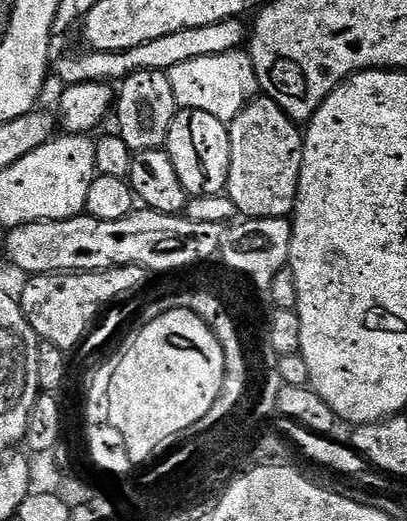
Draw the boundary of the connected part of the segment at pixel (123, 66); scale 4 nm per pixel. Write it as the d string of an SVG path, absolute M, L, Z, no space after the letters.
M242 19L222 20L209 26L197 26L177 30L177 34L165 34L154 42L145 42L145 46L133 46L133 50L124 52L92 52L83 50L72 56L63 56L54 61L53 76L60 80L60 85L80 84L81 82L122 82L129 74L141 70L161 70L168 72L181 62L193 62L193 58L209 58L213 54L240 51L248 43L249 28Z

